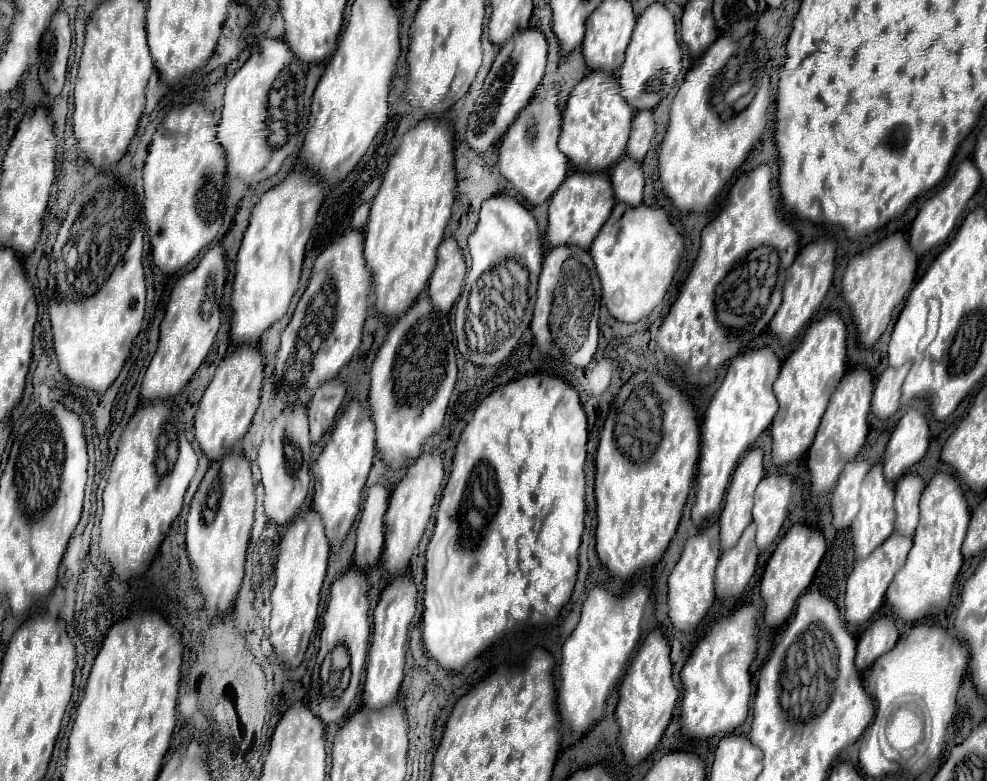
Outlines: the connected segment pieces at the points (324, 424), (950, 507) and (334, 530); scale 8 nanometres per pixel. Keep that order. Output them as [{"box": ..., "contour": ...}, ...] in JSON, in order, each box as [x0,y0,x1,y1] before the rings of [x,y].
[{"box":[307,379,345,445],"contour":[[[339,379],[323,383],[307,407],[309,413],[309,425],[311,425],[311,441],[313,445],[321,441],[321,437],[331,429],[341,403],[345,397],[345,385]]]},{"box":[885,473,969,623],"contour":[[[937,473],[921,495],[921,521],[915,533],[913,549],[909,551],[907,563],[893,577],[885,601],[905,623],[921,621],[929,615],[943,613],[951,603],[951,593],[955,587],[957,573],[963,565],[961,543],[969,525],[969,507],[961,493],[959,483],[947,475]]]},{"box":[313,401,377,549],"contour":[[[351,401],[347,411],[337,419],[331,439],[323,447],[321,455],[315,461],[315,495],[313,495],[313,509],[319,513],[331,549],[339,549],[351,525],[355,523],[361,511],[361,493],[377,455],[375,444],[375,425],[371,413],[359,401]]]}]

